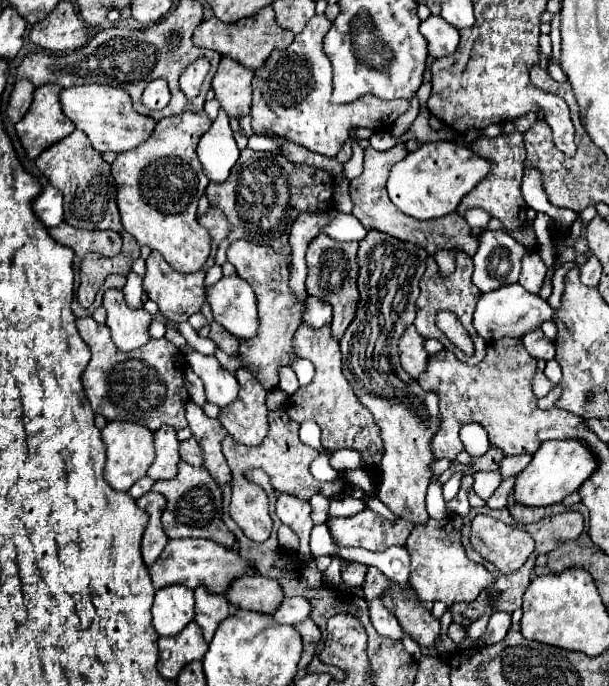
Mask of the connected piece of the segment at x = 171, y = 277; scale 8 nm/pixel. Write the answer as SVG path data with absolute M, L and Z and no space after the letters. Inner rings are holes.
M151 251L146 259L146 275L144 275L144 289L152 301L158 303L160 313L170 321L188 321L192 313L198 313L204 303L204 277L206 269L200 269L196 273L176 273L158 251Z

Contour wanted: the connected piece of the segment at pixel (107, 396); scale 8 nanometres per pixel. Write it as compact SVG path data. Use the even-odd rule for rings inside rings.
M92 317L76 319L76 327L92 351L92 359L82 373L82 385L94 413L108 421L134 421L150 431L162 425L180 431L188 425L186 405L190 395L184 387L184 359L178 347L166 339L150 339L146 345L124 353L114 345L108 327L96 323Z

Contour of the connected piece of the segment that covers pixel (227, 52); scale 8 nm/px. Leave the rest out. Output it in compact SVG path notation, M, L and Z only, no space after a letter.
M264 7L260 9L256 15L252 17L244 17L236 23L222 23L220 19L212 17L208 21L202 21L198 25L198 29L194 31L192 35L192 41L196 47L206 47L206 49L212 49L212 51L218 51L220 55L224 57L230 57L234 61L238 61L240 65L256 71L258 67L264 65L264 61L270 57L270 53L274 49L286 49L292 41L294 41L294 35L288 33L286 29L280 29L274 21L274 13L270 7Z

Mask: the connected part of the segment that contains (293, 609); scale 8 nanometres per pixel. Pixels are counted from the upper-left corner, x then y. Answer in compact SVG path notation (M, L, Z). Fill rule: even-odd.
M292 597L292 599L284 599L280 603L280 607L274 611L274 619L280 625L296 625L298 621L304 621L304 617L310 615L310 605L308 599L304 597Z

